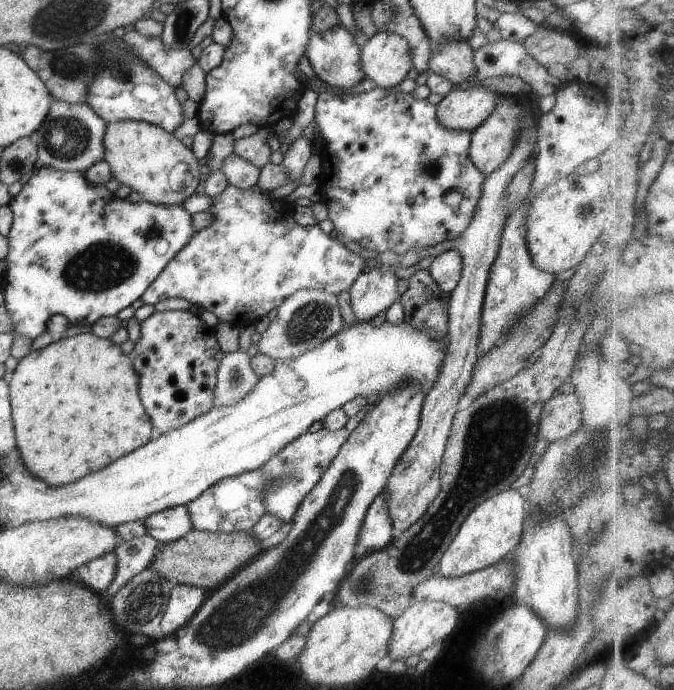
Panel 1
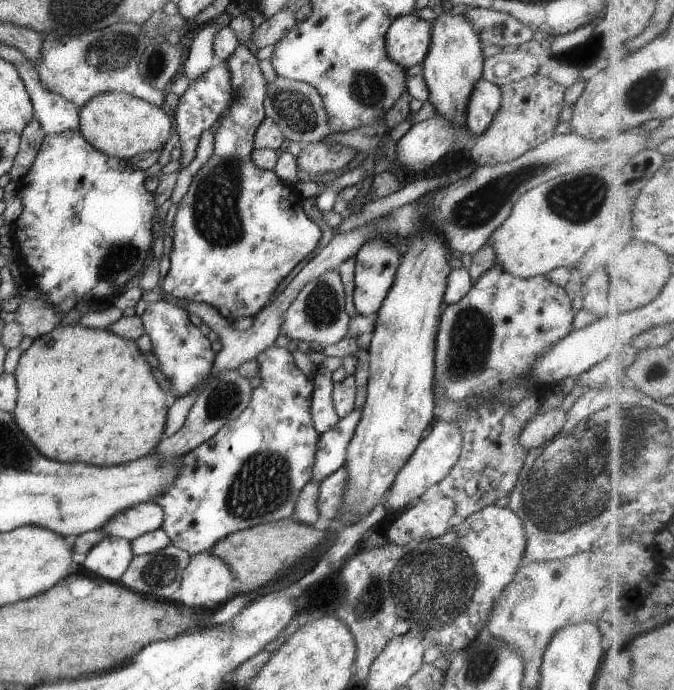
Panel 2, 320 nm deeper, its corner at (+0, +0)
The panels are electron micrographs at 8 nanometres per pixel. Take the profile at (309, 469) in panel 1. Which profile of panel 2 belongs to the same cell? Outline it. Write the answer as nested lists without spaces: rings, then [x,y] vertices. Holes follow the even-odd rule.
[[[362,406],[353,407],[328,431],[319,435],[309,481],[321,482],[328,474],[344,464],[345,451],[361,418],[361,411]]]

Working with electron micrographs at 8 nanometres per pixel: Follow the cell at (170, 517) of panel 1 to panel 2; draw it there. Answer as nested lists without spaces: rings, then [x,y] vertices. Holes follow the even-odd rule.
[[[143,501],[110,516],[100,529],[105,535],[130,541],[141,533],[159,528],[162,520],[161,508],[151,501]]]

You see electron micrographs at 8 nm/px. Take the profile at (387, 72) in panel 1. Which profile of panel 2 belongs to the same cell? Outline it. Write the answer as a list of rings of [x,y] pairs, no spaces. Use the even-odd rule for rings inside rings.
[[[414,12],[393,19],[393,22],[386,30],[384,38],[387,56],[393,62],[400,64],[404,69],[417,64],[417,62],[421,62],[429,48],[431,27],[430,21],[421,19]]]

